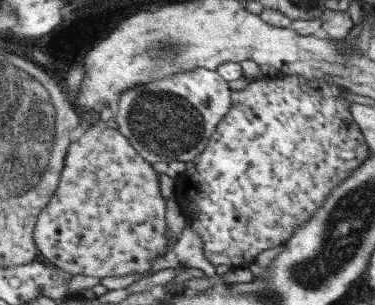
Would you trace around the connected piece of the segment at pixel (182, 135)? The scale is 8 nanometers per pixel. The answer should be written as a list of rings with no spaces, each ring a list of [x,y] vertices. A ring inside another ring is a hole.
[[[194,68],[182,73],[166,73],[153,80],[139,83],[123,91],[117,104],[116,122],[131,143],[131,146],[147,163],[184,162],[189,164],[207,146],[219,121],[229,112],[232,90],[227,81],[217,72],[207,68]]]

